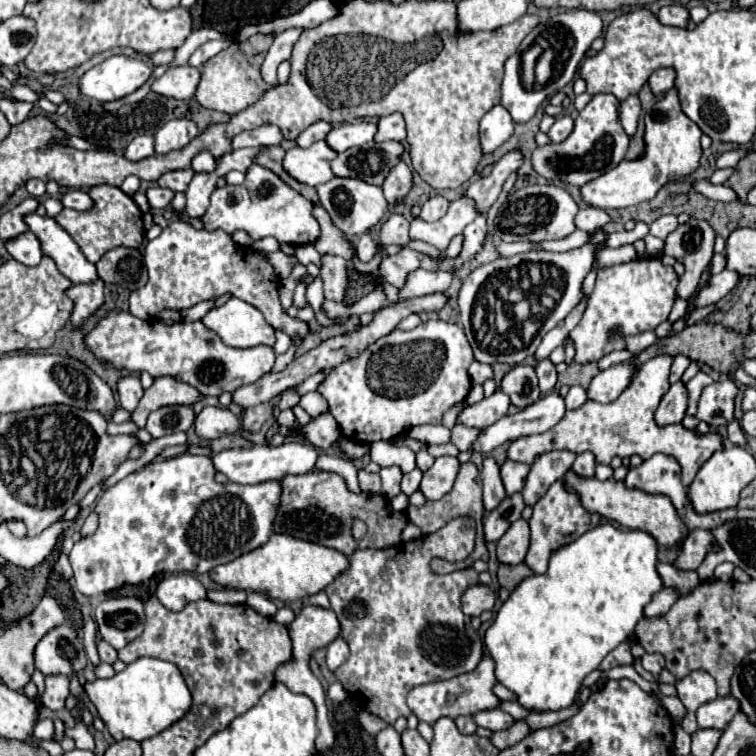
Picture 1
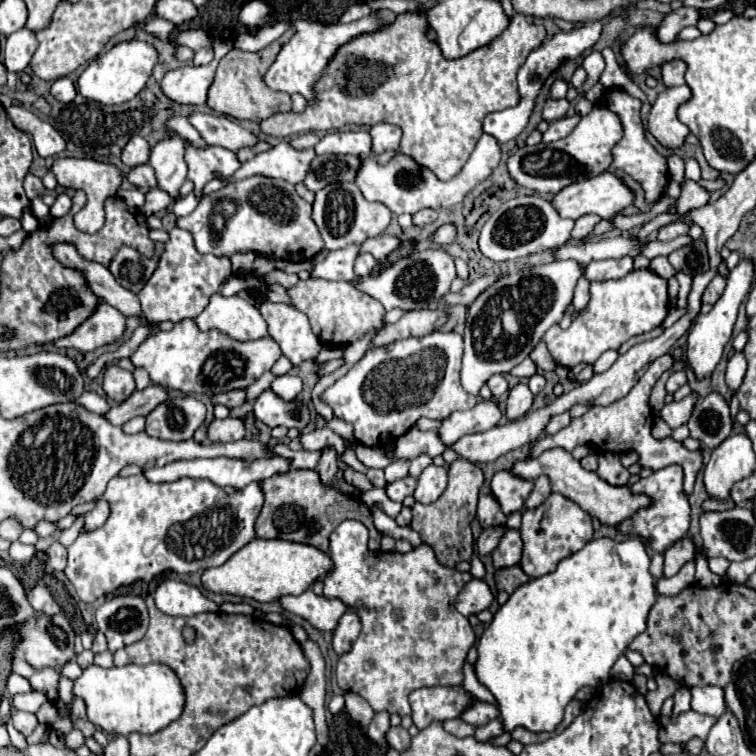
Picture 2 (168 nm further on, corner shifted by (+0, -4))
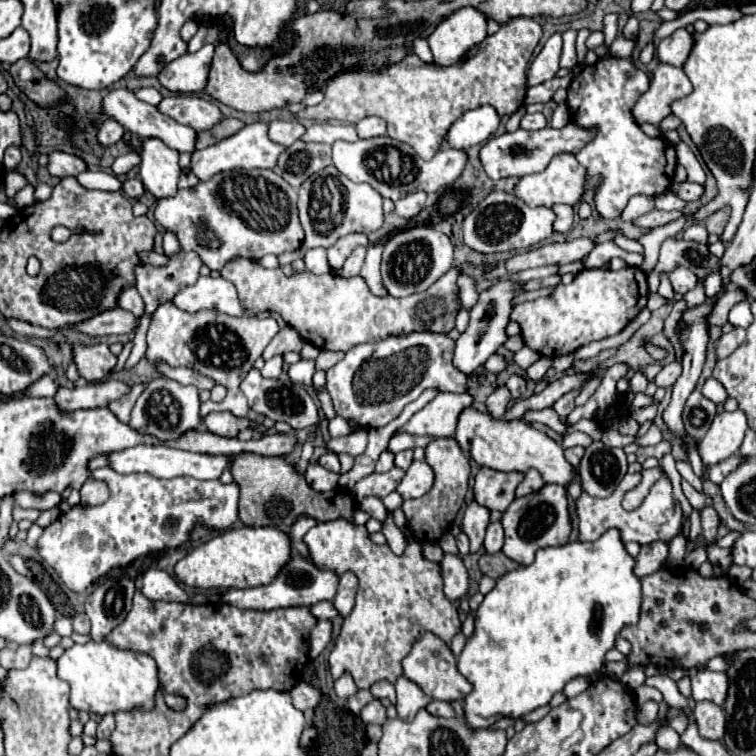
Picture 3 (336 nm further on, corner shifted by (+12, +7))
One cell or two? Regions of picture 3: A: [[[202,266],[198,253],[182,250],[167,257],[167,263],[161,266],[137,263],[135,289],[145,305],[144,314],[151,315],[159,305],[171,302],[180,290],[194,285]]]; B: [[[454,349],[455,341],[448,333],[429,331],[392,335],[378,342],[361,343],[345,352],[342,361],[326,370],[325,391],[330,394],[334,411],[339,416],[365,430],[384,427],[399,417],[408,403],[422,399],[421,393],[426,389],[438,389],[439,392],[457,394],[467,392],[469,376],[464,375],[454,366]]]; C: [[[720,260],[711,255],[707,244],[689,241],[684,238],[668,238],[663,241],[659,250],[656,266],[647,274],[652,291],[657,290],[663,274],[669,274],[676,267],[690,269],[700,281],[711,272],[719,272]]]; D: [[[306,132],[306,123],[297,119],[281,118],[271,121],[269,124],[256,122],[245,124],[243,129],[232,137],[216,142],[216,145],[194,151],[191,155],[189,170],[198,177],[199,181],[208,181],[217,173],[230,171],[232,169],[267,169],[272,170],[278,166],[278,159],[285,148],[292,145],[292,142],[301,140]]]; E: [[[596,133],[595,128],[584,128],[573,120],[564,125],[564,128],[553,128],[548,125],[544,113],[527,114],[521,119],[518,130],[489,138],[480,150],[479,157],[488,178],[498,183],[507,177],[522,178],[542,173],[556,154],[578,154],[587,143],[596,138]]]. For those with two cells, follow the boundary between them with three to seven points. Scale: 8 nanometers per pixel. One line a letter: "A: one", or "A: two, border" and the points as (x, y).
A: one
B: one
C: one
D: two, border (269, 124), (268, 137), (281, 144), (284, 148)
E: two, border (548, 126), (546, 125), (538, 130), (520, 128)

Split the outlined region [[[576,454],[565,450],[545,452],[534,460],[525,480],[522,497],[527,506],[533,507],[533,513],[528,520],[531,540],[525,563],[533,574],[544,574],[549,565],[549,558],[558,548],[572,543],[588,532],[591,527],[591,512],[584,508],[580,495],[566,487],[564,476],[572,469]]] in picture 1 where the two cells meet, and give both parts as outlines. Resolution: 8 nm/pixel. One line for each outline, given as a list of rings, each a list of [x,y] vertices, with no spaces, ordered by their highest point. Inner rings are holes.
[[[553,450],[538,456],[531,464],[524,489],[521,490],[527,506],[533,507],[546,494],[551,484],[564,479],[575,459],[576,454],[565,450]]]
[[[563,479],[557,480],[548,488],[546,494],[533,506],[533,513],[528,520],[531,540],[525,563],[533,574],[544,574],[549,565],[549,558],[558,548],[572,543],[588,532],[591,527],[591,512],[584,508],[580,495],[566,487]]]

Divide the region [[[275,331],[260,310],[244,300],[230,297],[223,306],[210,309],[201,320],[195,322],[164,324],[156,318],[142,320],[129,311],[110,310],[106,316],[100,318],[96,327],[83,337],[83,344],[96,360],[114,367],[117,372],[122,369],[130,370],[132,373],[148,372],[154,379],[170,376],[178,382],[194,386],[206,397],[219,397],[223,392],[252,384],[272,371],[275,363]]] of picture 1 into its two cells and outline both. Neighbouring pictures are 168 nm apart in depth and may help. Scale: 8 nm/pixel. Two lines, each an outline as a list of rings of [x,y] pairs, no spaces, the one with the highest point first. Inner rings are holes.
[[[230,297],[228,301],[216,309],[210,309],[201,319],[206,328],[212,330],[220,336],[220,340],[225,346],[231,348],[255,348],[256,346],[269,346],[273,348],[276,343],[275,328],[272,328],[264,319],[264,315],[252,304],[239,300],[236,297]]]
[[[110,310],[100,318],[95,328],[84,337],[83,344],[106,366],[132,373],[148,372],[152,378],[170,376],[178,382],[194,386],[206,397],[219,397],[227,391],[237,390],[272,371],[275,353],[269,346],[231,348],[225,346],[216,332],[204,326],[201,320],[164,324],[158,319],[142,320],[129,311]]]

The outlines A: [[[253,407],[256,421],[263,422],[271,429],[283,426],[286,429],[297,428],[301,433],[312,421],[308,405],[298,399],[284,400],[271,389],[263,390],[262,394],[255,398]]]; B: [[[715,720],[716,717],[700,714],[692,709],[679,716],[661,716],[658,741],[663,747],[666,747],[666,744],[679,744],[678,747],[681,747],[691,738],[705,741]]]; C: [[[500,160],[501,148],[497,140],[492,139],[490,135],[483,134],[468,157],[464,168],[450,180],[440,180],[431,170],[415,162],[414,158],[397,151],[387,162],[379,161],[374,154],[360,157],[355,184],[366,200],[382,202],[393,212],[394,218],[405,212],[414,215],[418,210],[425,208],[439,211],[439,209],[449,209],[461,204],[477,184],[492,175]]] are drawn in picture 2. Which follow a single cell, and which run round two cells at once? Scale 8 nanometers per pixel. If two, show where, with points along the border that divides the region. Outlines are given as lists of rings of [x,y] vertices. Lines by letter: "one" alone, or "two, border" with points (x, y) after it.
A: one
B: one
C: one

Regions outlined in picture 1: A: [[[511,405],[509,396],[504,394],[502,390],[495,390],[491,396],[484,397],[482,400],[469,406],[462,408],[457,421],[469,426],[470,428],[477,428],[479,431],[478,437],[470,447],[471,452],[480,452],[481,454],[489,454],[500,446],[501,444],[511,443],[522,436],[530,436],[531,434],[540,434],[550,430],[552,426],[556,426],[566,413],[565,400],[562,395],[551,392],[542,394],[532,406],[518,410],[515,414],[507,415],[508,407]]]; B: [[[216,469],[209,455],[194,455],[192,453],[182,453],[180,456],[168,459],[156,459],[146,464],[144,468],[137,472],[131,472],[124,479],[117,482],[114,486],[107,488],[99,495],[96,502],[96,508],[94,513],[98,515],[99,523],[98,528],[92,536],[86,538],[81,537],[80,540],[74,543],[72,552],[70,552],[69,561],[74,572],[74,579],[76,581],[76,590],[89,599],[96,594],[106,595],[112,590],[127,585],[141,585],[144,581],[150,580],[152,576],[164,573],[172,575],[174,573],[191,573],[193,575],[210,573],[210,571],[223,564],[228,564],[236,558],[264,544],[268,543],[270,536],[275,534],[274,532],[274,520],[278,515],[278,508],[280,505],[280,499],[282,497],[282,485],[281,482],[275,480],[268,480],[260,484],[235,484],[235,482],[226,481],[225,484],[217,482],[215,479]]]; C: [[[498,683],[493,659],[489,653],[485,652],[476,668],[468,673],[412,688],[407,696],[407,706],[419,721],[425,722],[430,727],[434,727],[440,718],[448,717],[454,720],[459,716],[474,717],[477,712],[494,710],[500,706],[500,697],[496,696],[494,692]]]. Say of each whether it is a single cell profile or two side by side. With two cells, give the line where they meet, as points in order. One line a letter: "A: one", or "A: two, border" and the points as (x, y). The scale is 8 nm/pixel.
A: two, border (506, 415), (492, 423), (479, 431)
B: one
C: one

